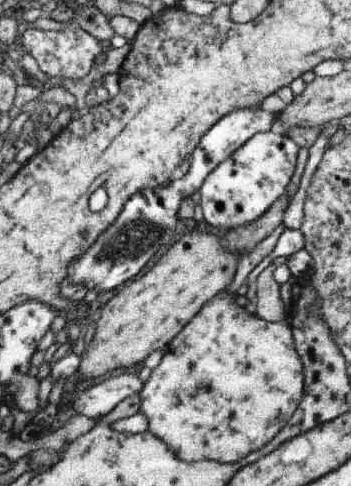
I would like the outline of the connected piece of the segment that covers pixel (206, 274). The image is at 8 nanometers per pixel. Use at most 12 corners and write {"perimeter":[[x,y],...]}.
{"perimeter":[[185,233],[104,305],[82,380],[129,369],[231,285],[239,257]]}

